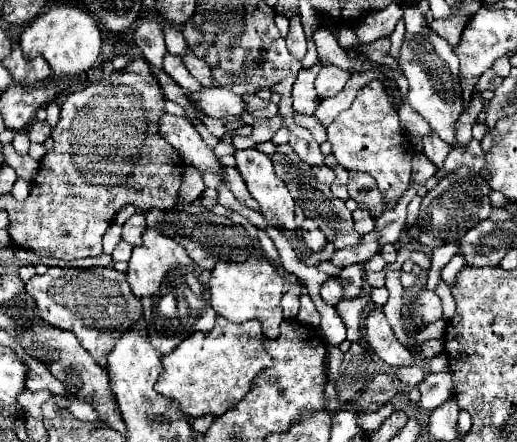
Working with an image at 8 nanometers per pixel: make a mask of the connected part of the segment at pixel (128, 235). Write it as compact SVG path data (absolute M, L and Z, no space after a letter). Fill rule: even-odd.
M133 215L123 223L123 241L131 245L141 243L141 229L145 229L145 217L143 215Z

